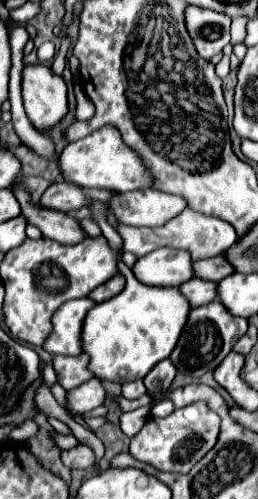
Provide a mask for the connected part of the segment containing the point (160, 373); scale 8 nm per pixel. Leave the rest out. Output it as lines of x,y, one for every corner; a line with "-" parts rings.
162,360
160,364
156,364
156,368
152,368
152,372
148,372
144,384
150,392
166,392
174,376
176,376
176,366
172,364
172,360

